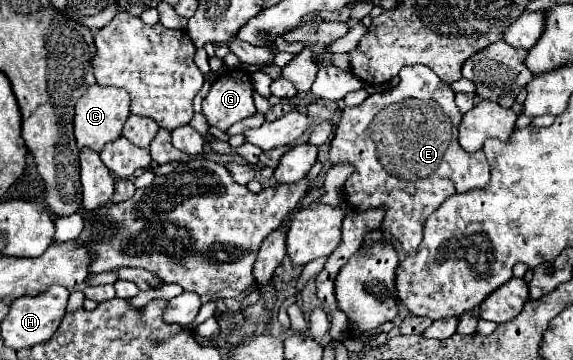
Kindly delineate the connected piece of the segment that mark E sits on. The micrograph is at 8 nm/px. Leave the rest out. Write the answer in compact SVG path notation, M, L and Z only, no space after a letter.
M408 65L400 71L400 83L384 93L370 95L358 107L346 107L342 119L336 127L336 135L330 147L330 161L354 163L356 171L344 185L344 199L356 211L366 211L370 207L384 207L386 217L382 221L382 231L396 237L406 255L414 255L420 241L424 221L434 213L442 201L456 193L466 193L476 187L486 187L490 181L490 165L484 151L466 153L458 143L458 125L462 113L454 103L454 91L448 83L440 81L436 73L424 65Z

